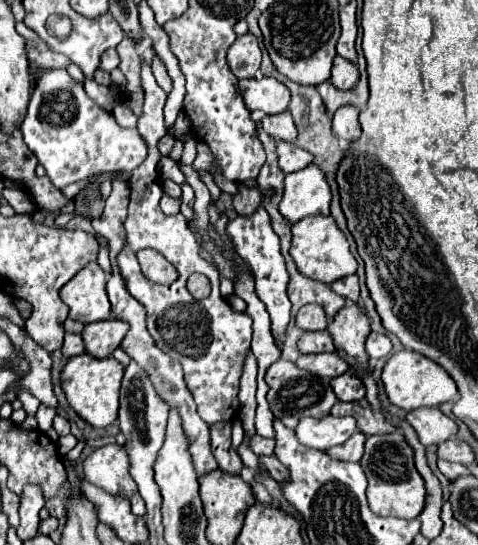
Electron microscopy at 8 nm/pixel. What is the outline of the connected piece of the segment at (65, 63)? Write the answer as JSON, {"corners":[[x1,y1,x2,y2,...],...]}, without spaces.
{"corners":[[22,22,16,24,16,30,26,38,26,50,28,50,28,62,30,62,30,78,36,84,38,74,44,70,54,70,54,68,68,68,70,60,62,54,50,52,48,46,34,34,30,28,26,28]]}

